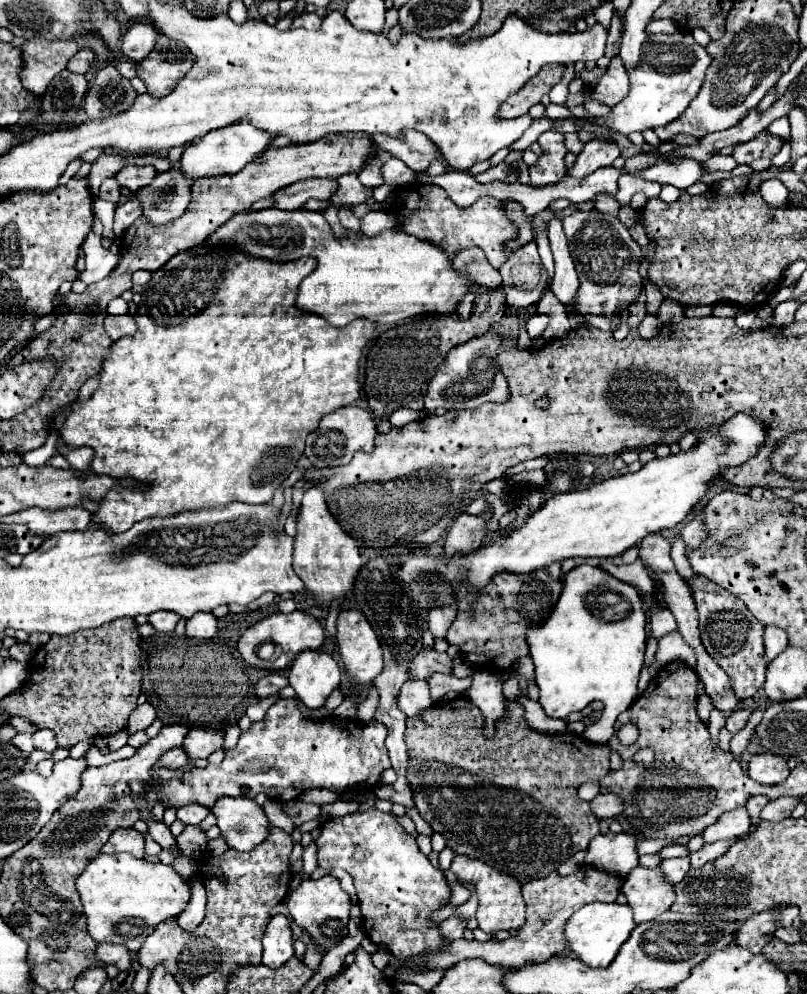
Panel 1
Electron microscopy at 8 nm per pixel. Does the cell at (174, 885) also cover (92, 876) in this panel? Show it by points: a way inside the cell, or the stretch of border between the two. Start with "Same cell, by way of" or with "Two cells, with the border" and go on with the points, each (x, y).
Same cell, by way of (143, 891)

